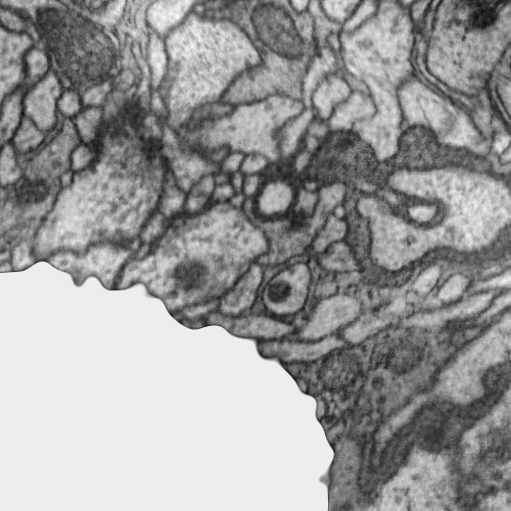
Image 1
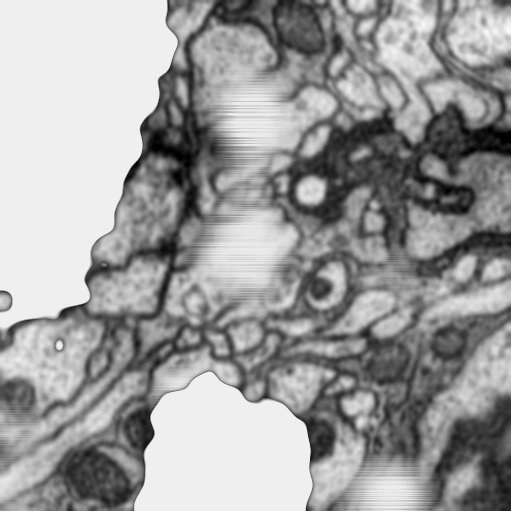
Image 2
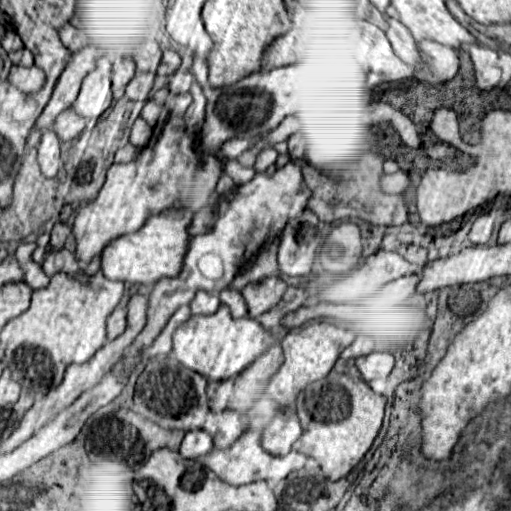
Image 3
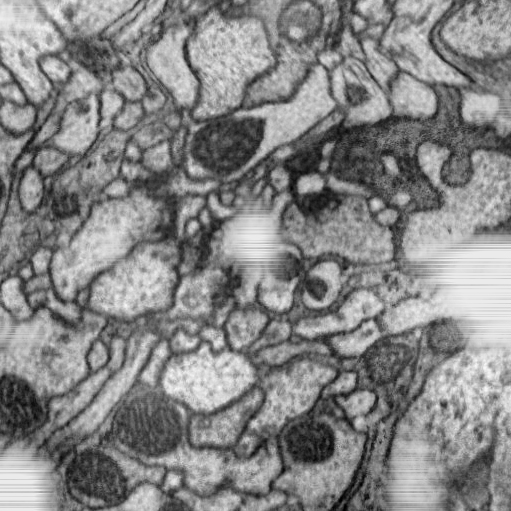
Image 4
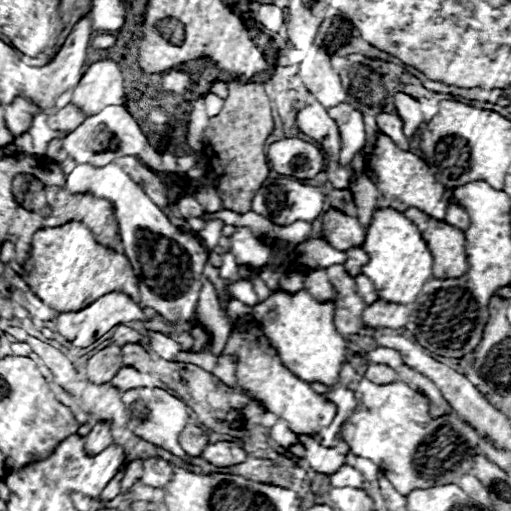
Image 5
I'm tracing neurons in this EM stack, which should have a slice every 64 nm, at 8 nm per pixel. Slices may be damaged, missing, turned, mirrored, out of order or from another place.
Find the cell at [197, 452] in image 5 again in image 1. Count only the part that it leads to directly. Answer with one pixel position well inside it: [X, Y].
[28, 138]

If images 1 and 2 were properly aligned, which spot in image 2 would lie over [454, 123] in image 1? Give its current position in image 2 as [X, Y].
[482, 107]

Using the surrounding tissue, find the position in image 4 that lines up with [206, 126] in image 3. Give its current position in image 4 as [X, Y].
[190, 162]

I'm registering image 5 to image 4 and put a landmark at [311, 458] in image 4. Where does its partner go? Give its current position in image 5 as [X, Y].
[469, 153]

